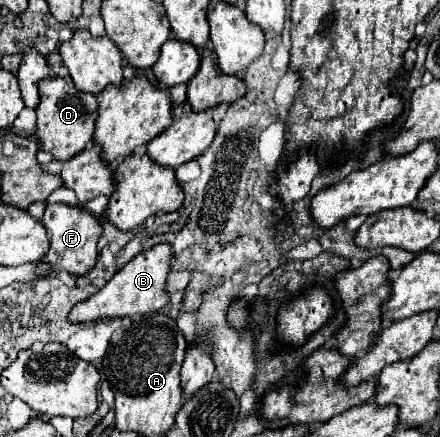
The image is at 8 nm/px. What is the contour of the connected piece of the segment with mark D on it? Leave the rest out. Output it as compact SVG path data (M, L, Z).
M47 77L39 81L41 103L37 111L37 139L43 151L49 151L55 159L71 159L81 153L93 139L93 129L97 121L97 99L93 93L83 93L75 89L71 77Z

